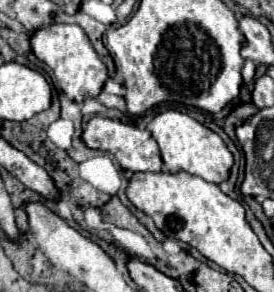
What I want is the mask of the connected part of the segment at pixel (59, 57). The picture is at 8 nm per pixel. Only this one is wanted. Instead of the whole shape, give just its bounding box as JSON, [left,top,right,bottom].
[31,23,107,103]

